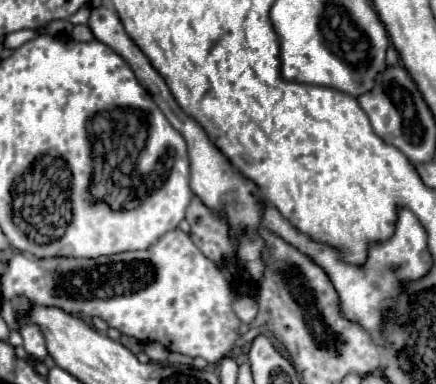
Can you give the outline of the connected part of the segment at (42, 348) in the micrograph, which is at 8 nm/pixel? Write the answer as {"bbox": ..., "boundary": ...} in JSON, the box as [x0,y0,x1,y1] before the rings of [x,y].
{"bbox":[18,324,48,360],"boundary":[[[22,324],[18,332],[24,338],[24,348],[26,348],[28,356],[44,360],[48,352],[46,352],[46,340],[44,340],[44,334],[42,334],[40,326],[38,324]]]}

